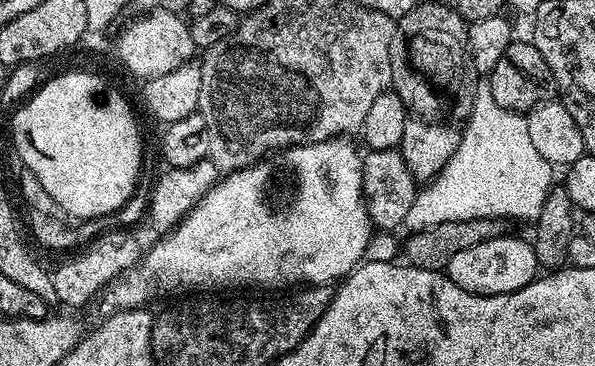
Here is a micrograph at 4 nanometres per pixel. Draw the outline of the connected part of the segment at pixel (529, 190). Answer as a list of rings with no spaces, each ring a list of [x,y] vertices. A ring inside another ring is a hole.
[[[477,80],[474,107],[465,125],[468,126],[460,133],[454,155],[450,155],[430,184],[417,192],[403,224],[408,233],[462,219],[502,217],[509,223],[532,223],[542,211],[546,195],[554,187],[554,167],[538,155],[530,140],[527,120],[521,114],[511,113],[494,103],[487,80]]]

